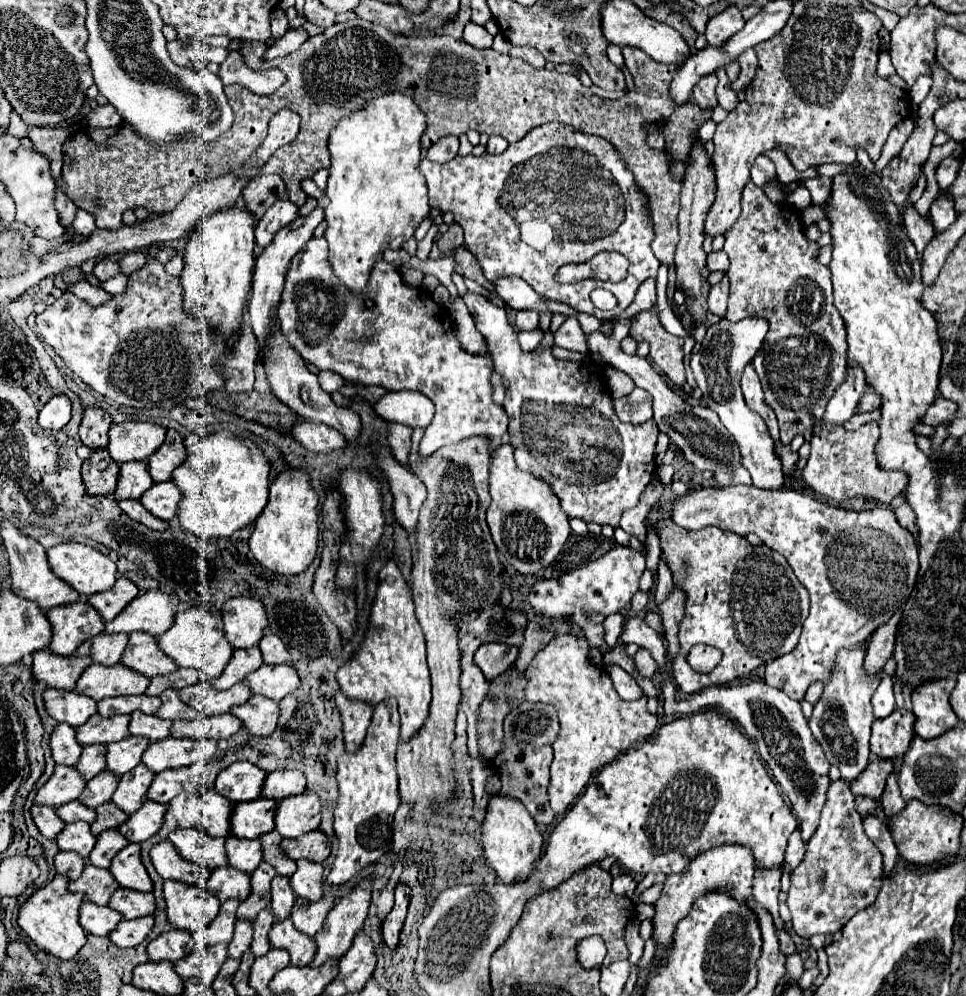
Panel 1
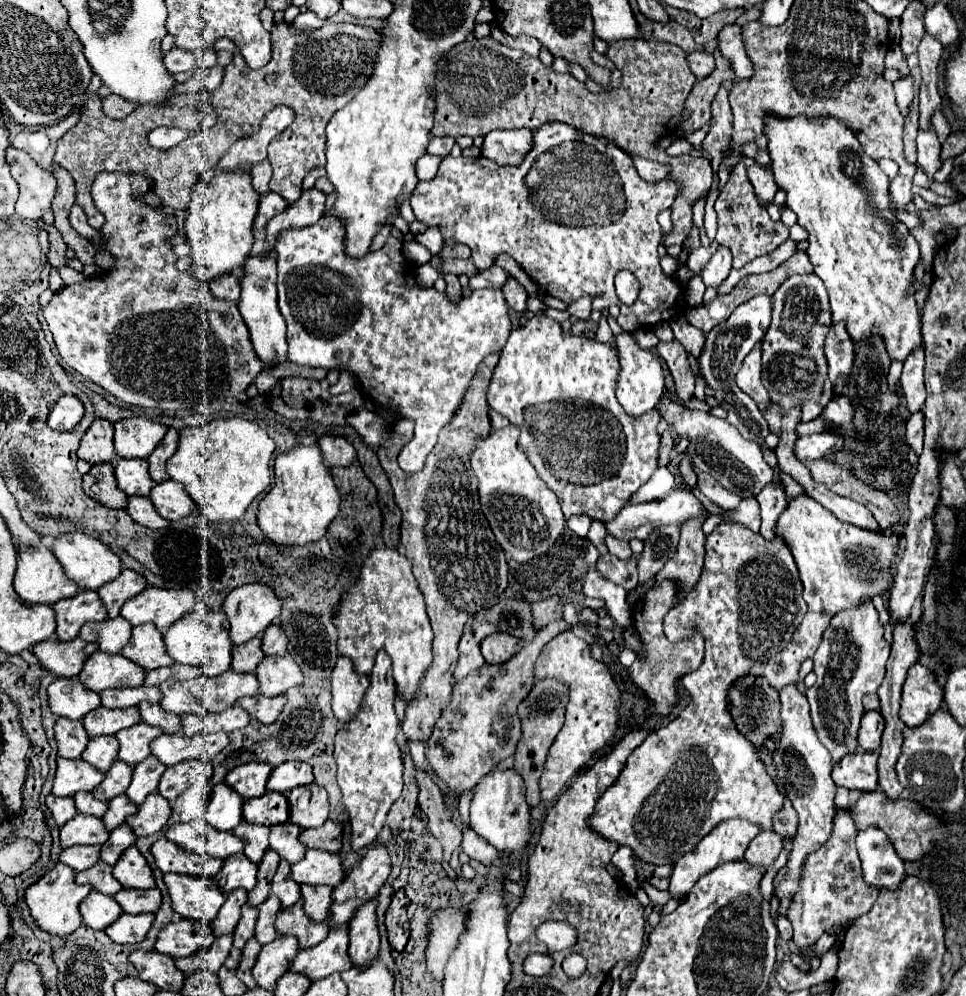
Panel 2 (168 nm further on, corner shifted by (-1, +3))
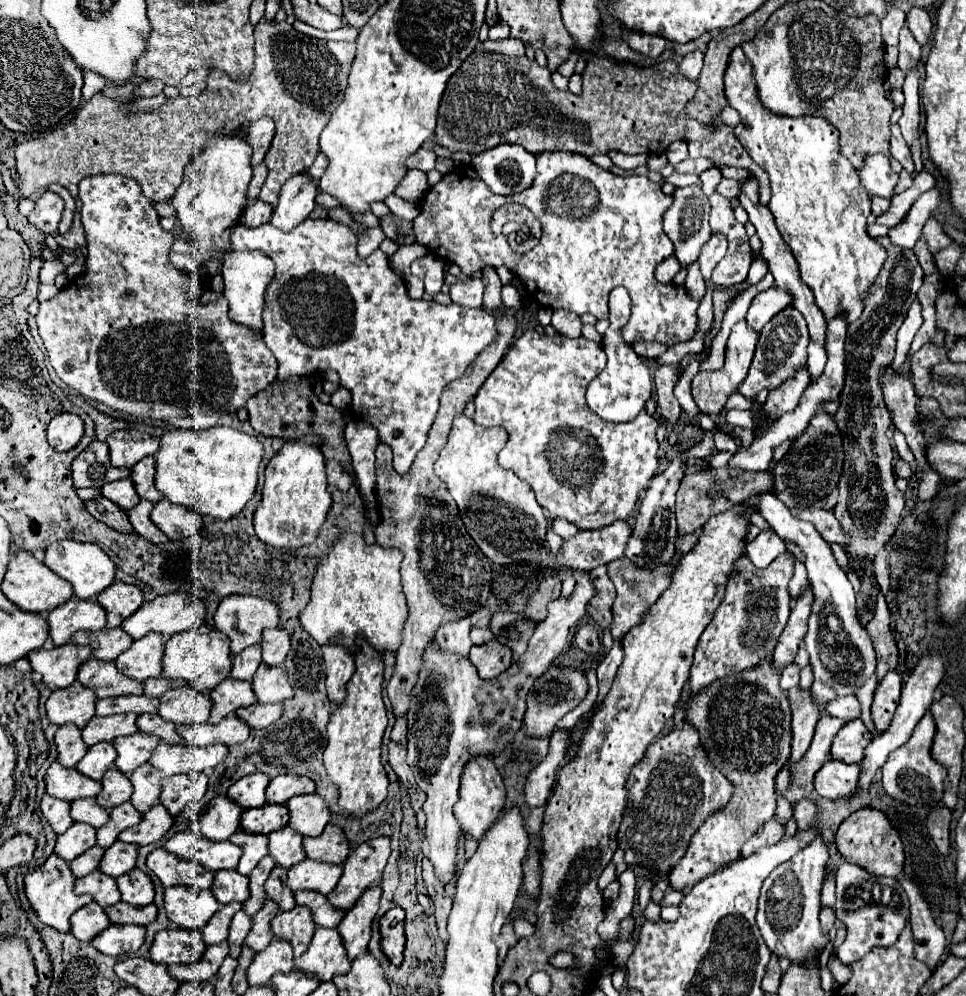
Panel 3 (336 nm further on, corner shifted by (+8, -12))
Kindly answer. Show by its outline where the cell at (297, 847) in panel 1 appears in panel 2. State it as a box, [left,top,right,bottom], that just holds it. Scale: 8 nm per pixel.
[299,819,343,853]

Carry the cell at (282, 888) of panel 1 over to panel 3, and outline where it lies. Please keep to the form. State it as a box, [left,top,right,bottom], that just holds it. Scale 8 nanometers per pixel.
[264,866,296,910]

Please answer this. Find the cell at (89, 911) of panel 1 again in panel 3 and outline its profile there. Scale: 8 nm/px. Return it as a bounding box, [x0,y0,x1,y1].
[70,902,110,942]

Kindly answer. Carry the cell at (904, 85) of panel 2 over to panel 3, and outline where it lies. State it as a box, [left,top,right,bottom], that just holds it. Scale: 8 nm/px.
[890,124,914,174]

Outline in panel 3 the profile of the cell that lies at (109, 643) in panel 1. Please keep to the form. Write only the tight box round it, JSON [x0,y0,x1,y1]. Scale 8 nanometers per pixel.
[72,628,132,660]

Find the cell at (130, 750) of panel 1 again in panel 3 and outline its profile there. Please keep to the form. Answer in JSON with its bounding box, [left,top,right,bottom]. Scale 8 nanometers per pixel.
[114,732,160,774]

